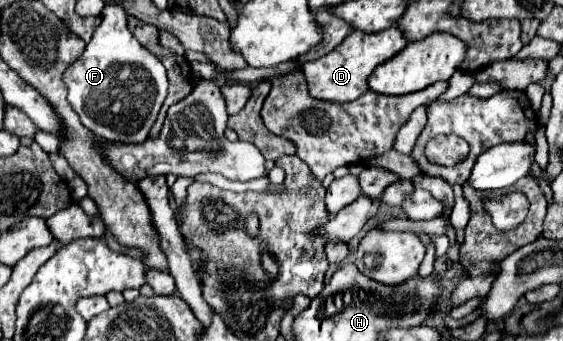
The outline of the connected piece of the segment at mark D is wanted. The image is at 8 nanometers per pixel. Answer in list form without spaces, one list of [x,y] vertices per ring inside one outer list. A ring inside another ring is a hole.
[[[389,27],[385,31],[379,33],[363,33],[363,31],[351,31],[341,45],[337,45],[331,53],[323,55],[317,61],[305,63],[301,67],[301,71],[305,73],[307,85],[309,85],[309,93],[315,99],[323,99],[323,101],[353,101],[357,99],[361,93],[369,91],[367,87],[367,77],[373,73],[373,69],[385,61],[389,61],[391,57],[395,57],[403,47],[407,45],[403,33],[397,27]]]

